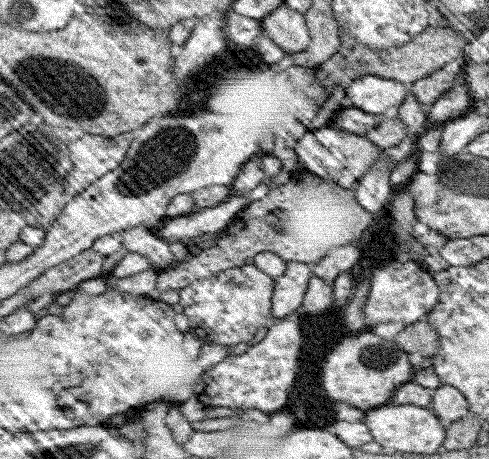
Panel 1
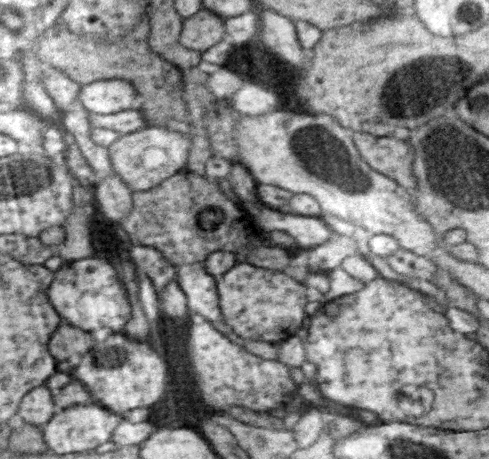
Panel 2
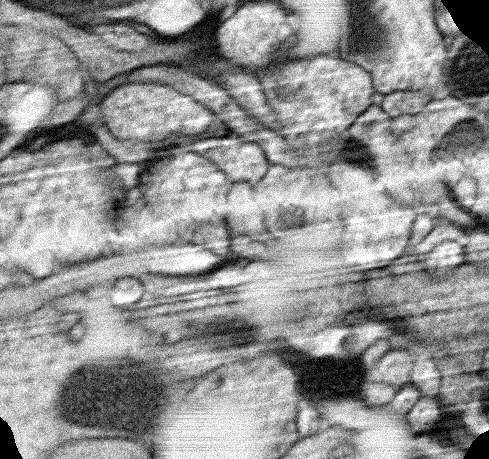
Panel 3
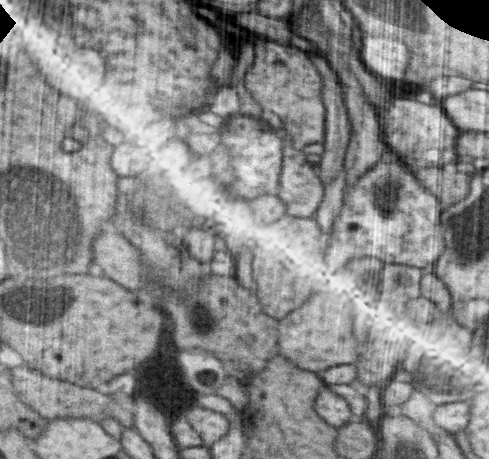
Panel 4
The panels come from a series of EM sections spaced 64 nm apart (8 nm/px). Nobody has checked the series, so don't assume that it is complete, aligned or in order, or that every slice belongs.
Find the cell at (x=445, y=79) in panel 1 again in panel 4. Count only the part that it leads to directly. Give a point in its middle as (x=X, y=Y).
(x=353, y=441)

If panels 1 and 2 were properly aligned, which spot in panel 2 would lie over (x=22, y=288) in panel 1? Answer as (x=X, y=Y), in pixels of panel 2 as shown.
(x=466, y=288)

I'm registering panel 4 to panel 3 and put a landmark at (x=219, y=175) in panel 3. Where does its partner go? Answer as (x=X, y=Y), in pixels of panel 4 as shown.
(x=276, y=180)

